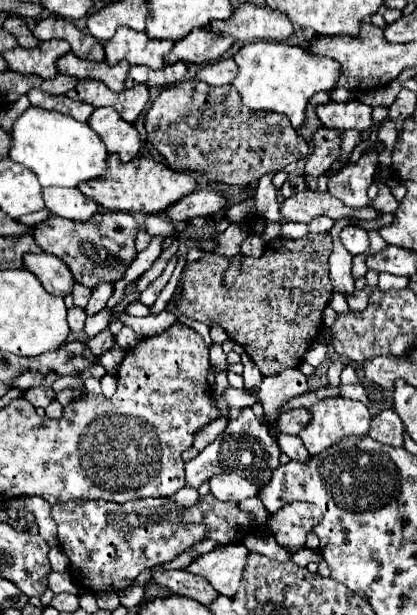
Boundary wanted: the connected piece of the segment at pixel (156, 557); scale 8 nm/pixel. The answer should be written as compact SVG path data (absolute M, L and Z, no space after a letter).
M166 497L140 501L84 501L56 503L52 517L58 525L58 541L70 559L72 577L90 591L120 591L132 585L142 569L172 561L196 541L204 539L206 527L180 523L180 505Z

